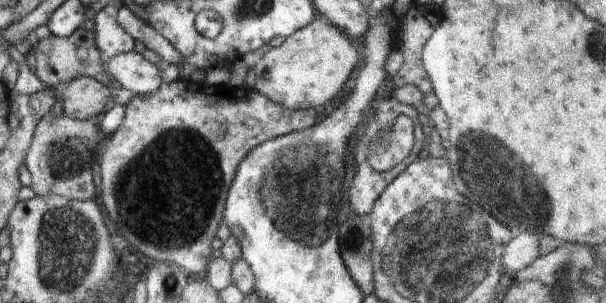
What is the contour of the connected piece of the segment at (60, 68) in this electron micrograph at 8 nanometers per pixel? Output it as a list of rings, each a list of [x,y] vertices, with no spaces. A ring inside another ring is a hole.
[[[80,26],[69,37],[57,37],[50,34],[49,37],[39,39],[38,44],[31,51],[35,54],[35,75],[45,85],[63,87],[76,77],[87,76],[103,83],[105,87],[114,88],[116,91],[116,86],[107,77],[105,64],[102,61],[100,49],[95,43],[93,30],[87,30]]]

